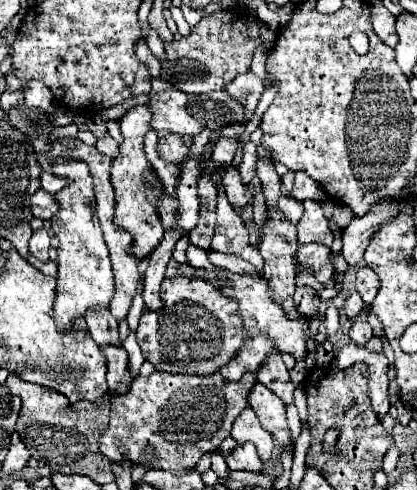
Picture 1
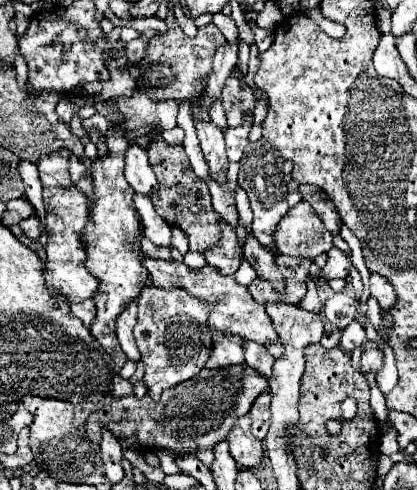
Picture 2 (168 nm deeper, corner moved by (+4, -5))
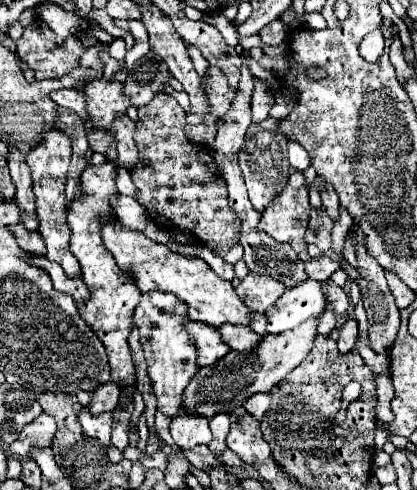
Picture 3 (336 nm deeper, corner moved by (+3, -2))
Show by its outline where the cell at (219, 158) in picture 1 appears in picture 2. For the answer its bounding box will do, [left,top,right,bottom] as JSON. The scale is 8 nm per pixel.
[226,113,252,163]

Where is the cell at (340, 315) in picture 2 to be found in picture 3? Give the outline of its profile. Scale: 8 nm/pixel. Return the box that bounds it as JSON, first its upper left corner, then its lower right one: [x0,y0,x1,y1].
[325,282,349,314]

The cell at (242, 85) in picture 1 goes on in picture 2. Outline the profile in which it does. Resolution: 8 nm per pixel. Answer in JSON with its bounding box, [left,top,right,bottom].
[222,77,256,127]

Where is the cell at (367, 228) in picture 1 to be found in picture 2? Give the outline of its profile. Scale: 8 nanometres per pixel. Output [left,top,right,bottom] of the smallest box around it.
[320,247,352,281]

